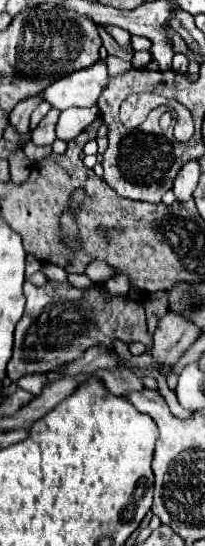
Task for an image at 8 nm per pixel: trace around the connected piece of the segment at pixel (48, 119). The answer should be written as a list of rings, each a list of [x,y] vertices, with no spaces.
[[[50,109],[48,115],[44,117],[44,121],[40,121],[40,125],[30,133],[34,145],[40,145],[42,147],[42,145],[52,145],[54,143],[54,139],[56,139],[54,127],[56,127],[58,115],[60,115],[58,109]]]

